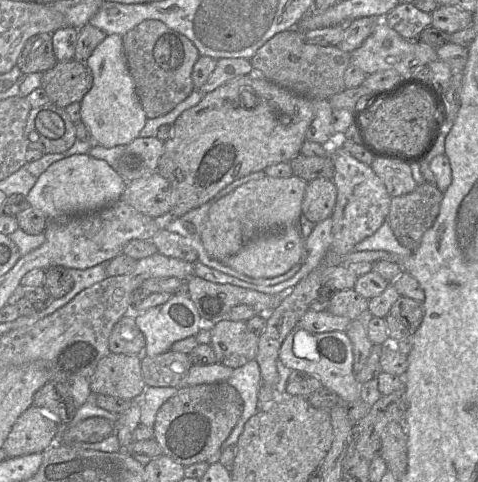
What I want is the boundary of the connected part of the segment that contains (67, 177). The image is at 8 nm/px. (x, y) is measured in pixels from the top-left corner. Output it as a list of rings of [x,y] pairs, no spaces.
[[[76,154],[51,164],[26,196],[28,203],[49,219],[84,215],[103,209],[121,199],[126,182],[105,161],[88,154]]]

